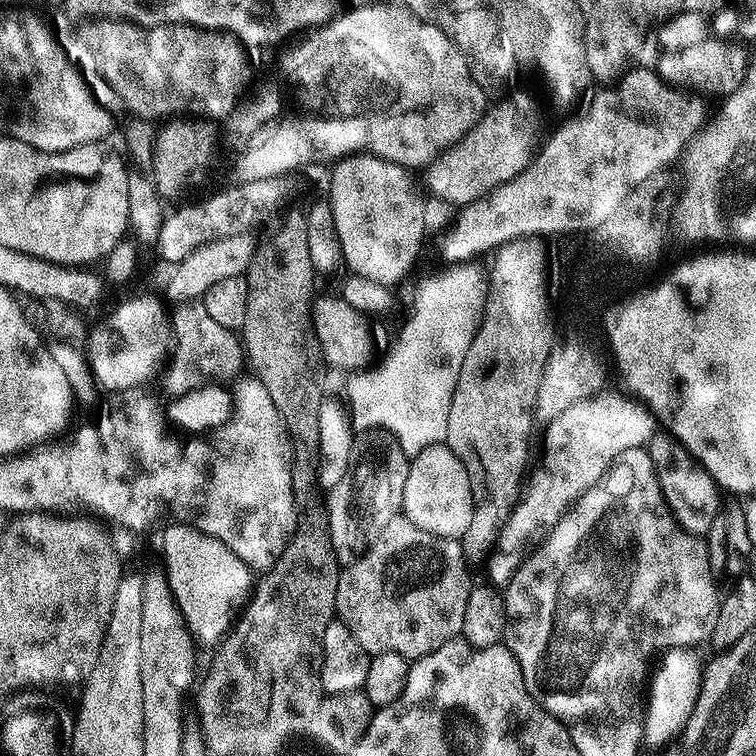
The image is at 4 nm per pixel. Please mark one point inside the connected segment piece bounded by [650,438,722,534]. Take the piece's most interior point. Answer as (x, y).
(694, 497)

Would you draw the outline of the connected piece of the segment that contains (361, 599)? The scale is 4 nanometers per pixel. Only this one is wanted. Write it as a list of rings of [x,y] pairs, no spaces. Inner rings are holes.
[[[401,514],[390,518],[382,534],[378,534],[363,556],[356,557],[347,568],[348,573],[340,580],[341,589],[336,592],[338,616],[365,653],[393,652],[415,662],[461,635],[468,596],[474,584],[468,581],[470,565],[464,559],[464,545],[460,540],[430,534]]]

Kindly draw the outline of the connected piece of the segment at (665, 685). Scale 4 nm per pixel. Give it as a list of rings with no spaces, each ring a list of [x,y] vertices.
[[[678,646],[672,651],[663,655],[664,661],[660,666],[655,667],[654,673],[650,678],[650,685],[646,690],[646,713],[644,718],[644,744],[650,746],[653,744],[658,750],[663,749],[665,745],[672,742],[676,736],[679,737],[683,733],[684,726],[687,724],[690,714],[696,705],[696,699],[700,697],[700,681],[702,679],[702,660],[700,664],[700,656],[688,646]]]

